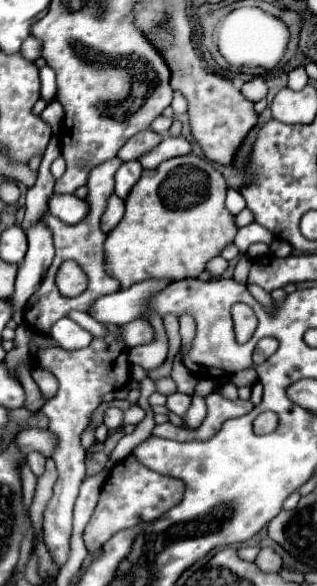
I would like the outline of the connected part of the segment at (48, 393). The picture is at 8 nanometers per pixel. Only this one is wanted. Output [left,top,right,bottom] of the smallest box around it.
[31,368,57,400]

